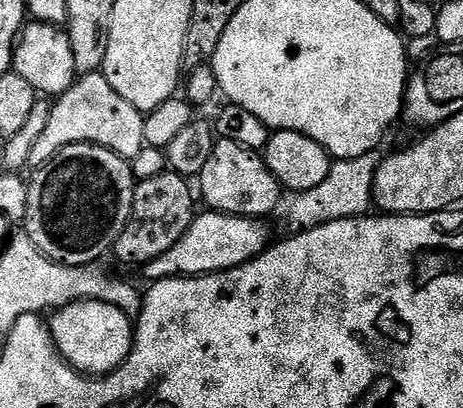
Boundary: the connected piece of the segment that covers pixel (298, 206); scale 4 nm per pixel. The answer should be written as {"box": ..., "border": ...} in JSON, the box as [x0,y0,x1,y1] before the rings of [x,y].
{"box":[277,152,380,232],"border":[[[375,152],[332,161],[329,176],[325,176],[324,182],[317,184],[317,188],[309,188],[305,192],[287,192],[280,197],[277,218],[288,222],[292,231],[302,232],[333,220],[364,217],[370,211],[367,209],[373,206],[373,180],[380,161],[380,155]]]}

